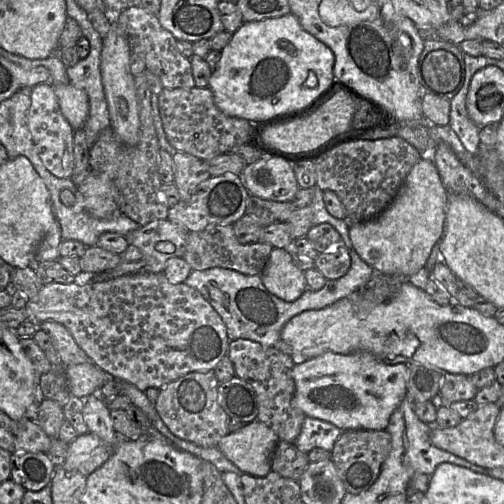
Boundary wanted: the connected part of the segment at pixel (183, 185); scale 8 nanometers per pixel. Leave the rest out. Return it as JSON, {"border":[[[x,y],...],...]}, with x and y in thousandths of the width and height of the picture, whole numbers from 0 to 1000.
{"border":[[[349,300],[343,321],[345,363],[353,373],[359,399],[371,399],[391,371],[419,351],[411,319]]]}

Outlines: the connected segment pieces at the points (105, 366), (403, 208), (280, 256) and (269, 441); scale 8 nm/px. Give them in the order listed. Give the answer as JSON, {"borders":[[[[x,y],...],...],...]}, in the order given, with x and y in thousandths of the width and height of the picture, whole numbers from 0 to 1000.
{"borders":[[[[280,538],[238,550],[192,552],[179,560],[179,556],[190,552],[192,544],[196,542],[161,540],[157,546],[151,546],[149,562],[101,562],[85,565],[75,583],[50,605],[54,635],[77,643],[89,637],[107,637],[127,645],[139,657],[159,690],[179,708],[188,724],[220,742],[228,752],[260,760],[286,778],[294,770],[319,772],[333,760],[379,738],[423,736],[435,718],[452,702],[456,675],[450,667],[448,647],[435,623],[389,573],[371,567],[365,560],[339,563],[321,542],[306,544]]],[[[833,313],[810,343],[776,405],[746,433],[692,448],[698,492],[742,538],[812,552],[843,530],[859,488],[881,462],[889,383],[859,319]]],[[[563,492],[540,494],[530,524],[518,542],[518,554],[536,581],[567,599],[589,595],[611,573],[603,538],[583,524],[577,506]]],[[[508,833],[452,859],[431,889],[482,938],[524,946],[540,933],[540,903],[554,875],[538,849]]]]}

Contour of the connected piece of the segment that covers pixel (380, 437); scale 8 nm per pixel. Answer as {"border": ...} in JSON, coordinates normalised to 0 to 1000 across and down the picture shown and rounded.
{"border":[[[766,851],[687,853],[679,857],[657,895],[657,911],[690,978],[720,978],[742,960],[776,887],[776,865]]]}

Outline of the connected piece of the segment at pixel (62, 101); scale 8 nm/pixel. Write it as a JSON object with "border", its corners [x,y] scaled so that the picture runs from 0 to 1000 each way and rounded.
{"border":[[[103,167],[121,222],[143,256],[163,256],[175,230],[173,187],[139,167]]]}

